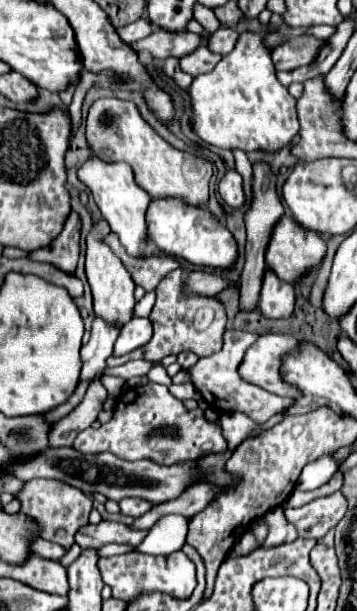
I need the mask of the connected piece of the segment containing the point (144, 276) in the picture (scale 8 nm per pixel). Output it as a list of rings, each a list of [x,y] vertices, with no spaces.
[[[110,234],[104,238],[104,242],[108,242],[108,246],[112,248],[112,252],[122,260],[122,264],[126,266],[126,270],[130,272],[132,280],[142,286],[146,292],[152,292],[158,282],[172,270],[176,270],[180,264],[176,258],[164,258],[164,256],[142,256],[142,258],[136,258],[136,256],[130,256],[118,236]]]

